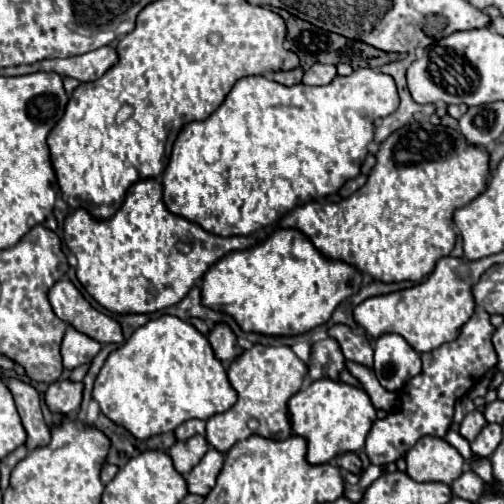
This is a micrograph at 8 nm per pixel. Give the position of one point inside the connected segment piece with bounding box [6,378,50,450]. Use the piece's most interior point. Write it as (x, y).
(27, 399)

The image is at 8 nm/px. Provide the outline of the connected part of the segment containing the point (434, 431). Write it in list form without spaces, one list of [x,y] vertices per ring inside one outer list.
[[[482,310],[462,326],[462,332],[454,342],[442,344],[430,354],[422,354],[422,372],[402,388],[400,410],[388,414],[384,420],[376,420],[366,438],[364,450],[372,464],[388,464],[402,458],[422,436],[442,438],[446,434],[452,424],[456,400],[468,394],[474,382],[498,362],[490,344],[492,334],[494,326],[490,324],[490,316]]]

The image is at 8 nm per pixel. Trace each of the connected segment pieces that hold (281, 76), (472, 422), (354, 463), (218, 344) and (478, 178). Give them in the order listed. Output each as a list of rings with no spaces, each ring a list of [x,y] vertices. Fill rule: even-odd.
[[[296,68],[296,70],[290,70],[290,72],[276,72],[272,76],[272,80],[282,84],[282,86],[296,86],[296,84],[302,82],[302,74],[304,74],[302,68]]]
[[[474,410],[474,412],[470,412],[470,414],[464,416],[464,420],[462,420],[462,424],[460,424],[460,436],[466,438],[468,442],[472,442],[472,440],[480,434],[480,430],[482,430],[484,426],[486,426],[486,420],[484,420],[482,412]]]
[[[350,454],[350,456],[338,456],[336,464],[338,464],[340,468],[344,468],[344,470],[356,474],[356,476],[362,474],[362,462],[360,462],[360,458],[358,458],[356,454]]]
[[[224,324],[214,326],[214,330],[208,334],[208,342],[214,350],[214,356],[224,364],[236,360],[242,354],[242,348],[236,344],[236,336]]]
[[[428,120],[400,128],[388,136],[378,154],[376,166],[368,182],[342,202],[310,202],[286,214],[278,228],[300,230],[328,260],[342,260],[376,282],[420,282],[426,278],[436,262],[448,256],[454,248],[456,234],[452,230],[452,212],[474,200],[488,180],[488,152],[470,148],[460,130],[432,126]]]

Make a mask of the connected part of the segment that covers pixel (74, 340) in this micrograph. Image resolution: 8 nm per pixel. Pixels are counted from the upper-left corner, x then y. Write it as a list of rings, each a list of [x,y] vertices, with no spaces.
[[[68,326],[66,336],[62,340],[62,362],[64,368],[74,370],[82,364],[90,364],[94,356],[100,352],[100,344],[96,340],[90,340],[88,336],[76,332],[72,326]]]

